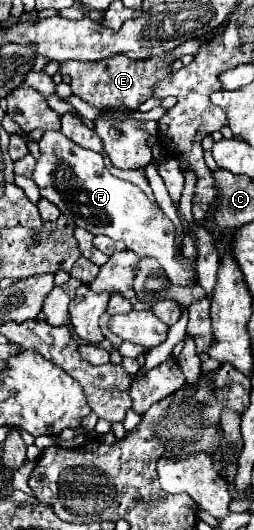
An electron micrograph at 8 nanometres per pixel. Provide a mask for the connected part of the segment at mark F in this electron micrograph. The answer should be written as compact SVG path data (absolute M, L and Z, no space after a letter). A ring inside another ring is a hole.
M45 131L39 141L39 149L41 155L33 171L33 181L37 183L41 197L57 205L57 209L73 219L77 227L83 227L93 235L121 239L125 241L127 249L141 257L155 257L161 267L165 267L171 283L183 287L193 285L195 277L191 265L185 265L183 257L175 257L177 247L173 223L147 199L147 195L137 185L111 175L111 171L105 167L103 153L71 143L71 139L61 135L61 131Z

